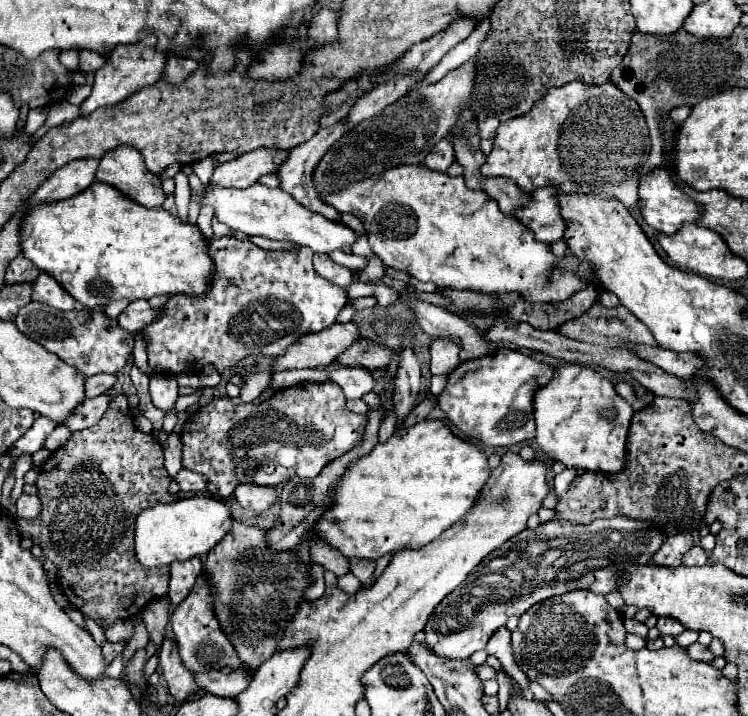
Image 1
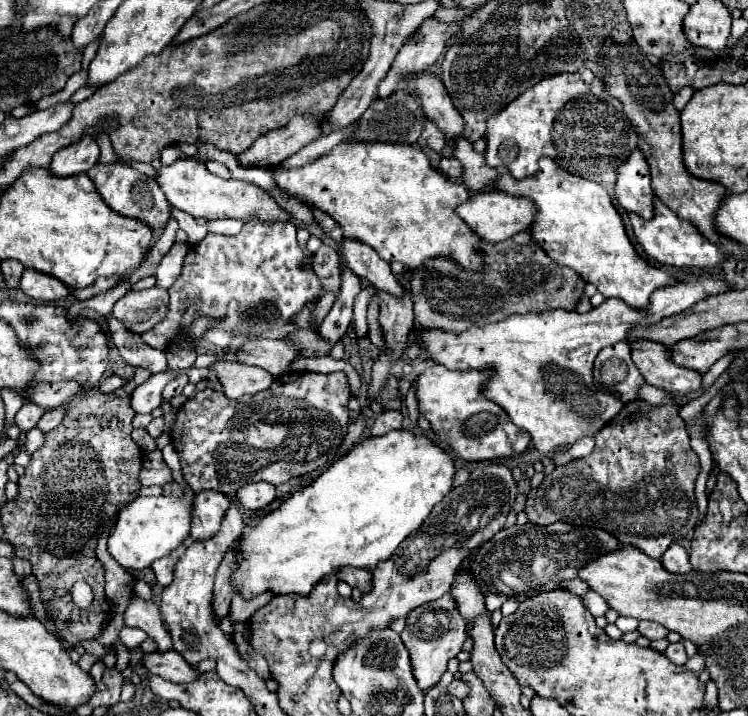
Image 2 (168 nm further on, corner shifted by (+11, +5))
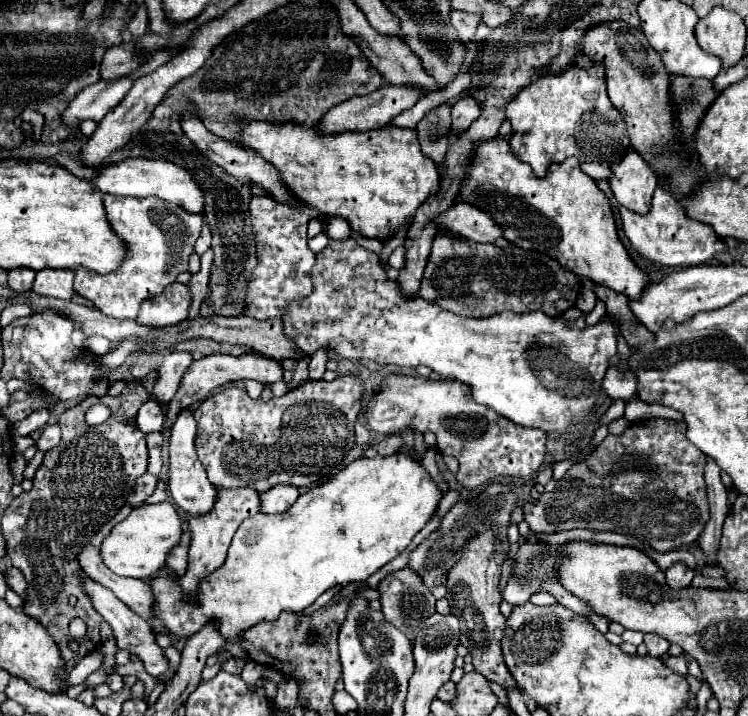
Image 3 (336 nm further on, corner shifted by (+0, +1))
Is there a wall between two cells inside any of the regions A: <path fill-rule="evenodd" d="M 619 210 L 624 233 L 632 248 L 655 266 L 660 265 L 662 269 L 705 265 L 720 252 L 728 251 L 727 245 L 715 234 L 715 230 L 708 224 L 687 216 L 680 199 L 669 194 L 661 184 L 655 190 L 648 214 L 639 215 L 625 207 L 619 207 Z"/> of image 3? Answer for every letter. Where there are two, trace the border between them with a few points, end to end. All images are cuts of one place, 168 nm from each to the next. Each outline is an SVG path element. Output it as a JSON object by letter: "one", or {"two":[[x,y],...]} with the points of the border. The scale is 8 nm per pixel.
{"A":"one"}

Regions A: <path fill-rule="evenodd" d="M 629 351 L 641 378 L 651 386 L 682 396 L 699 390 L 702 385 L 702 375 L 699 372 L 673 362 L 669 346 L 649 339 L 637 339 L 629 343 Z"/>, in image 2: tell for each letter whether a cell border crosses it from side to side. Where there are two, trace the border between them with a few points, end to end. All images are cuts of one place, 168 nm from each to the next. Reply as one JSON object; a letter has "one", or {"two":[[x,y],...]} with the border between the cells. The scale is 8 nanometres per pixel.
{"A":"one"}

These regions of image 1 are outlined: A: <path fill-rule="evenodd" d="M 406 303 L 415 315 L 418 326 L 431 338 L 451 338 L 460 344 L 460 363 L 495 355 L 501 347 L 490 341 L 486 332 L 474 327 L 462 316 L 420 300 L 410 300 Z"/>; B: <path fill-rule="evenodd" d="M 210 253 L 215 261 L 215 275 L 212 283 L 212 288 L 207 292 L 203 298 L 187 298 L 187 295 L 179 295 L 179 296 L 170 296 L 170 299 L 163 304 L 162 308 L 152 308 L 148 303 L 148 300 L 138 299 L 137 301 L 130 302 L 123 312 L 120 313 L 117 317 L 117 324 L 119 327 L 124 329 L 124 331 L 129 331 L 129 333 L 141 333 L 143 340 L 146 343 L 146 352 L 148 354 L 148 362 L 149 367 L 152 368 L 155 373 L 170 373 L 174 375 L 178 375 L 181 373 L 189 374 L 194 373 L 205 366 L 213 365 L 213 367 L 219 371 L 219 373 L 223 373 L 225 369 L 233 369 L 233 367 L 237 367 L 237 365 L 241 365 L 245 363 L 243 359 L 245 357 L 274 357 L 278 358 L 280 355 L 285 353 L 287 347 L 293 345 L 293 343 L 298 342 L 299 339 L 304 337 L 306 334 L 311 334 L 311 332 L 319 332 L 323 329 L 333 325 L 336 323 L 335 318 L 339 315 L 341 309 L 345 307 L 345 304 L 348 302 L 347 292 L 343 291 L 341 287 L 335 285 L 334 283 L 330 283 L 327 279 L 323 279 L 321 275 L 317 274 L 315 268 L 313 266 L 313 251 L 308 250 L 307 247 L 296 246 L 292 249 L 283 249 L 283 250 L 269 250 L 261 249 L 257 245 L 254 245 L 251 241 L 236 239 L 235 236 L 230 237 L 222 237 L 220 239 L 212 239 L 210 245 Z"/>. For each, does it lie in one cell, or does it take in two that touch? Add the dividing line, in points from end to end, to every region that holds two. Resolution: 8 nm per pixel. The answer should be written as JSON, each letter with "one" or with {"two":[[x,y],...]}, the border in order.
{"A":"one","B":{"two":[[162,308],[161,314],[148,323],[141,332]]}}

